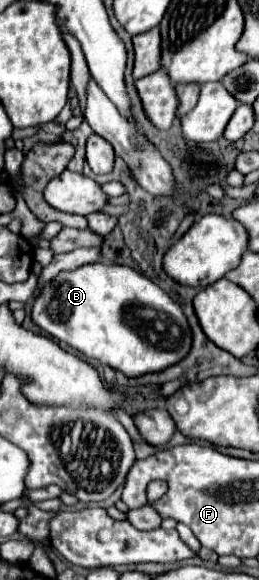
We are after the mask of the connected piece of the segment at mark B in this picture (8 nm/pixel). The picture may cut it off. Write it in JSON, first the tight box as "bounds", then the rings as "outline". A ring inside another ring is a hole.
{"bounds":[31,263,191,377],"outline":[[[91,263],[59,273],[33,301],[31,319],[51,337],[129,377],[161,371],[181,361],[191,347],[181,307],[143,273],[117,263]]]}

